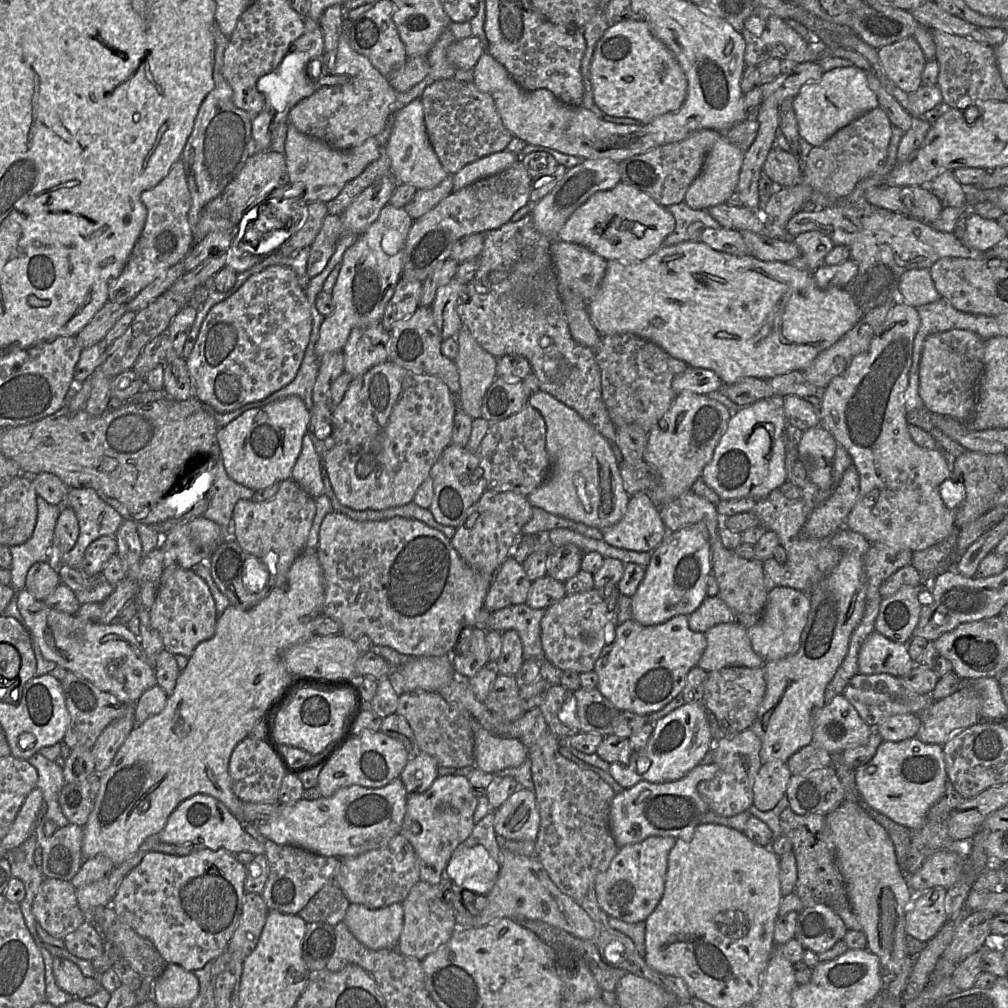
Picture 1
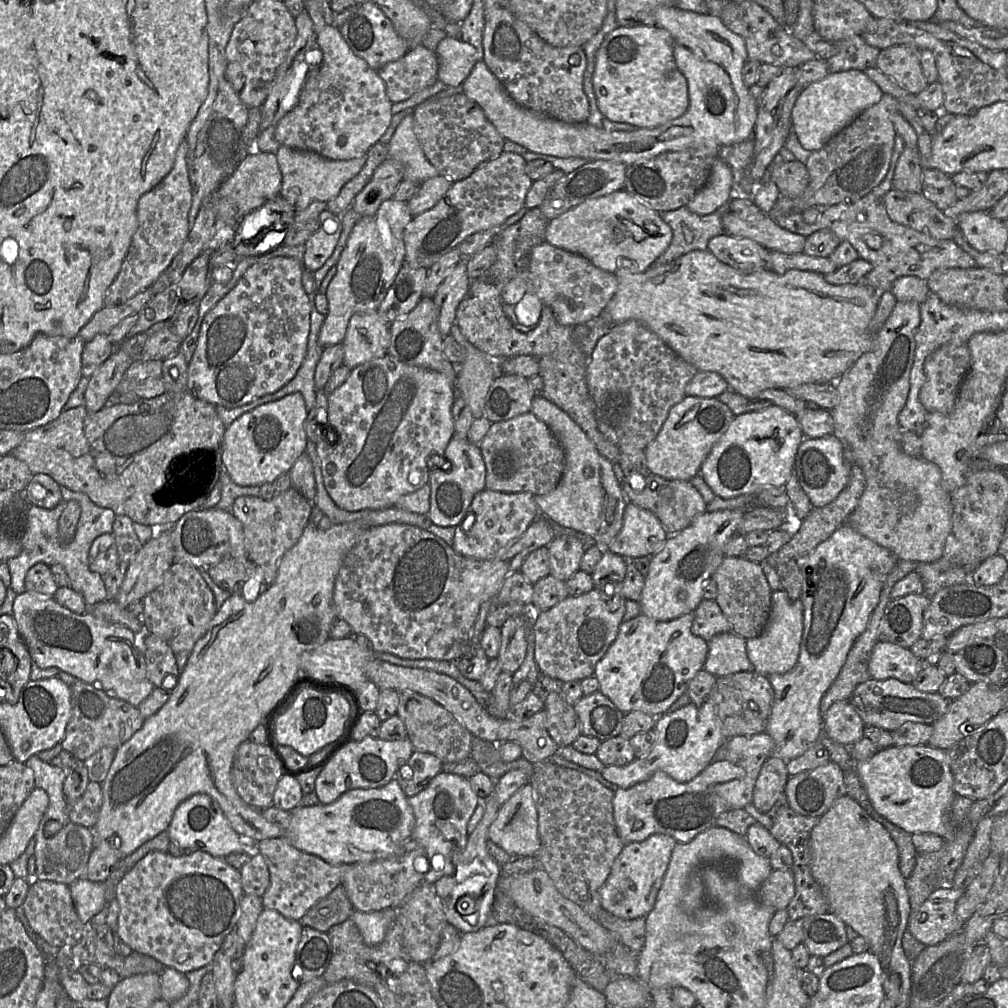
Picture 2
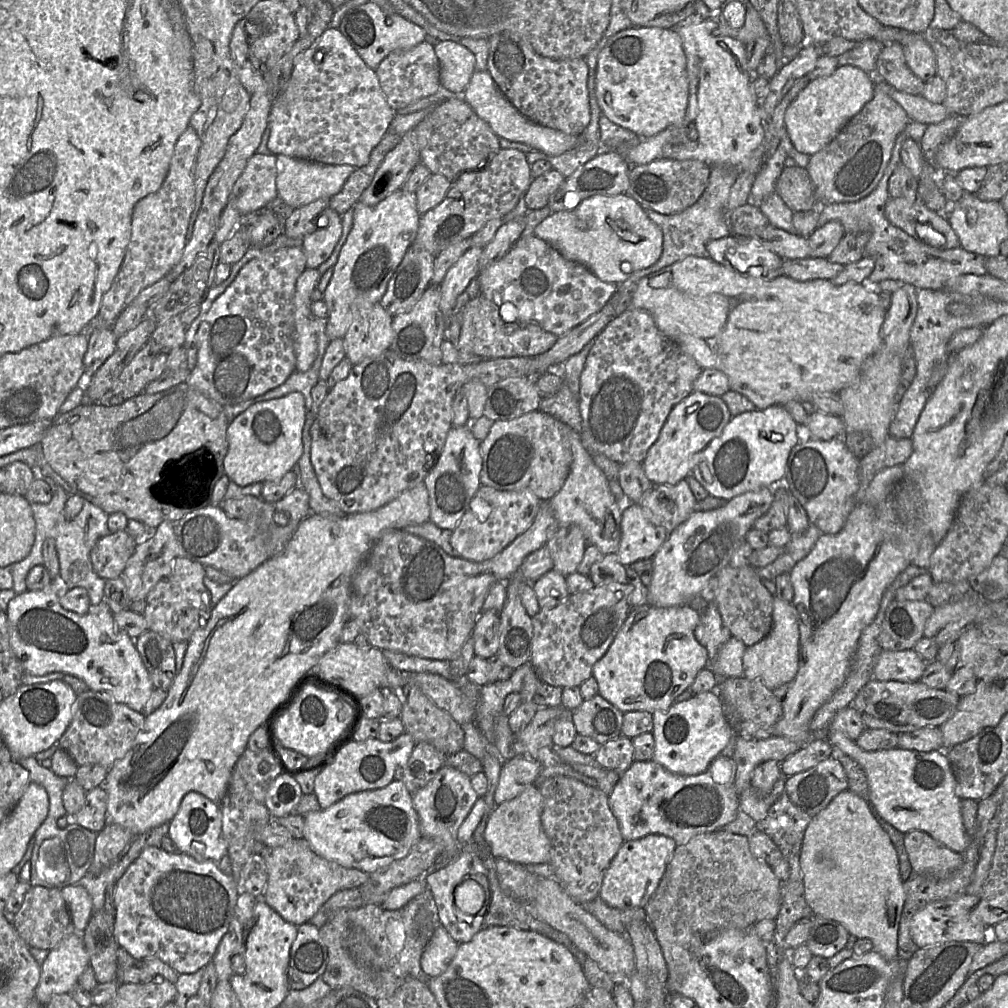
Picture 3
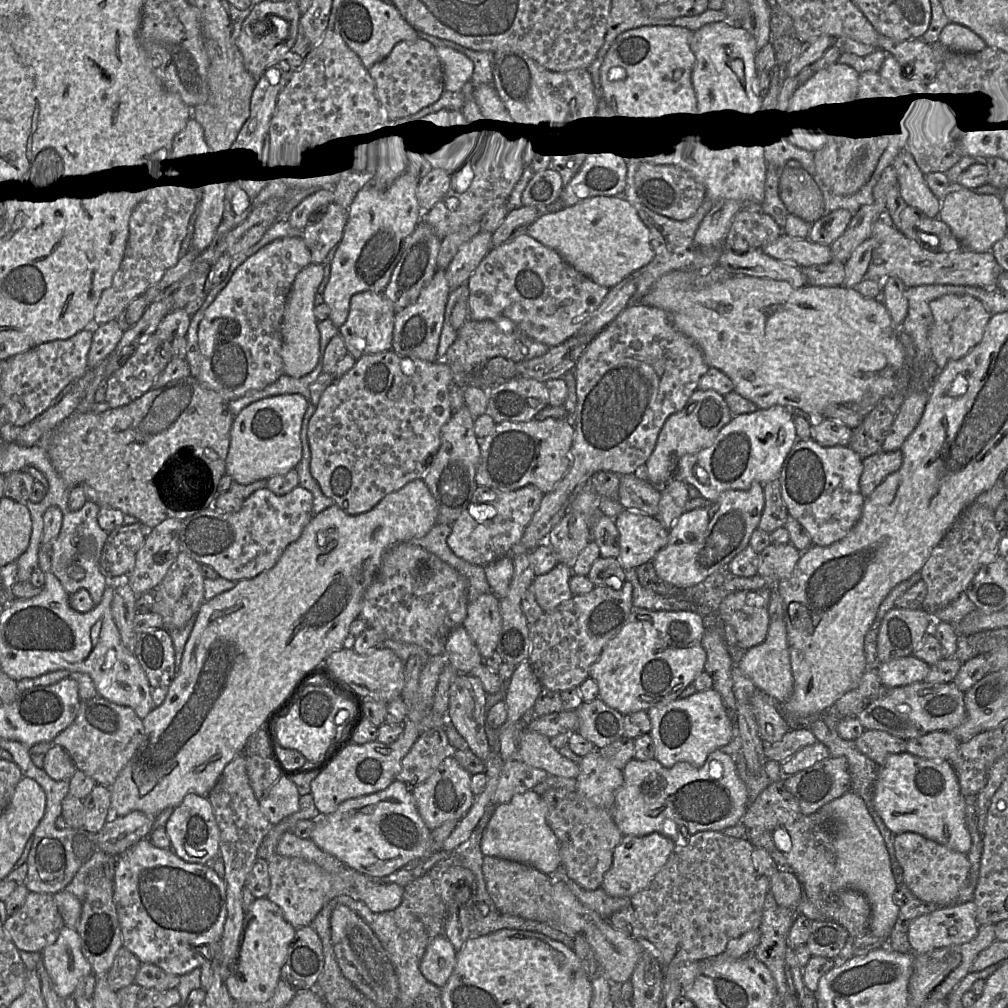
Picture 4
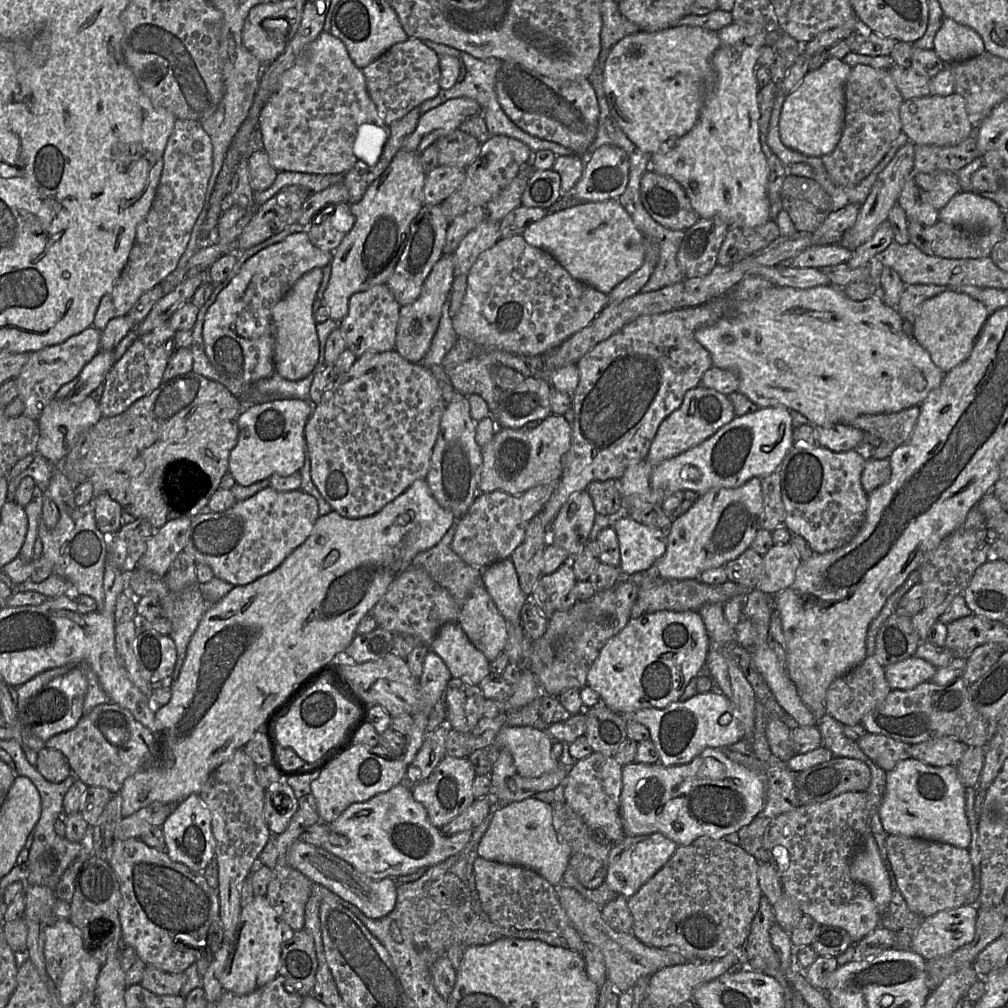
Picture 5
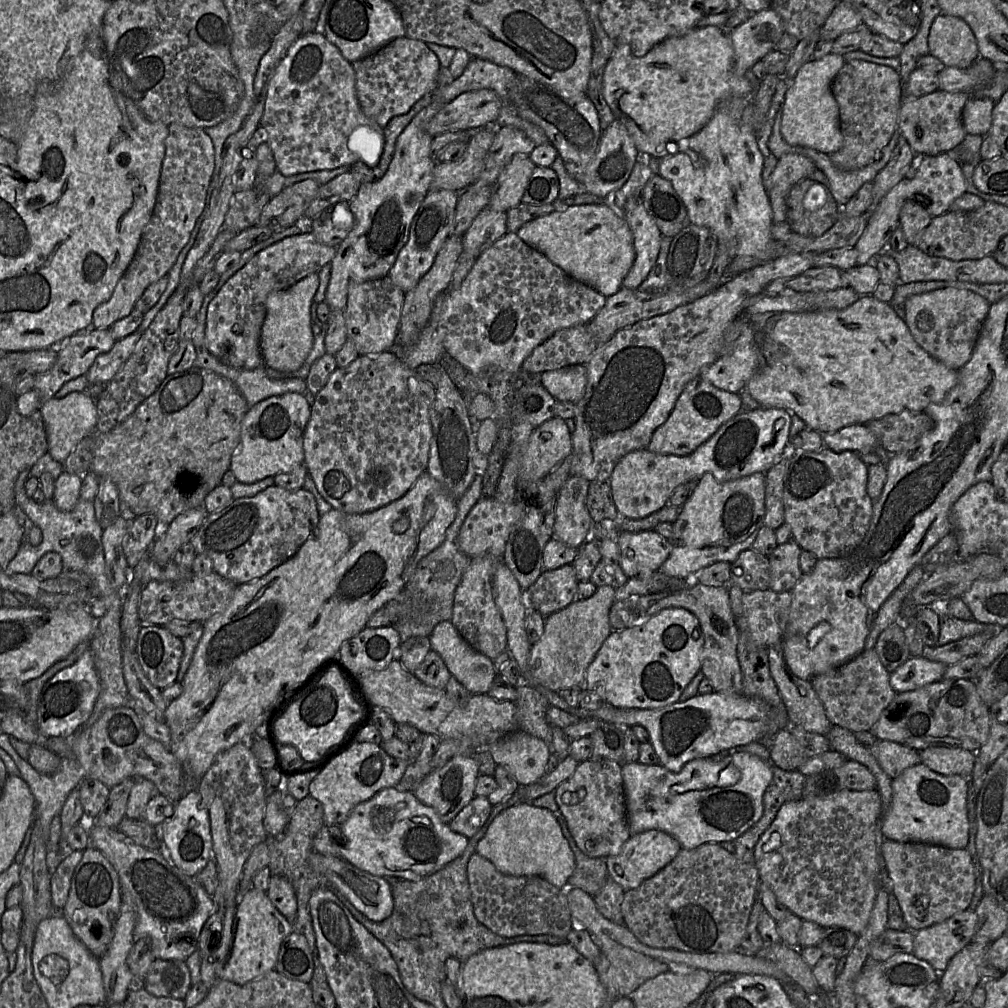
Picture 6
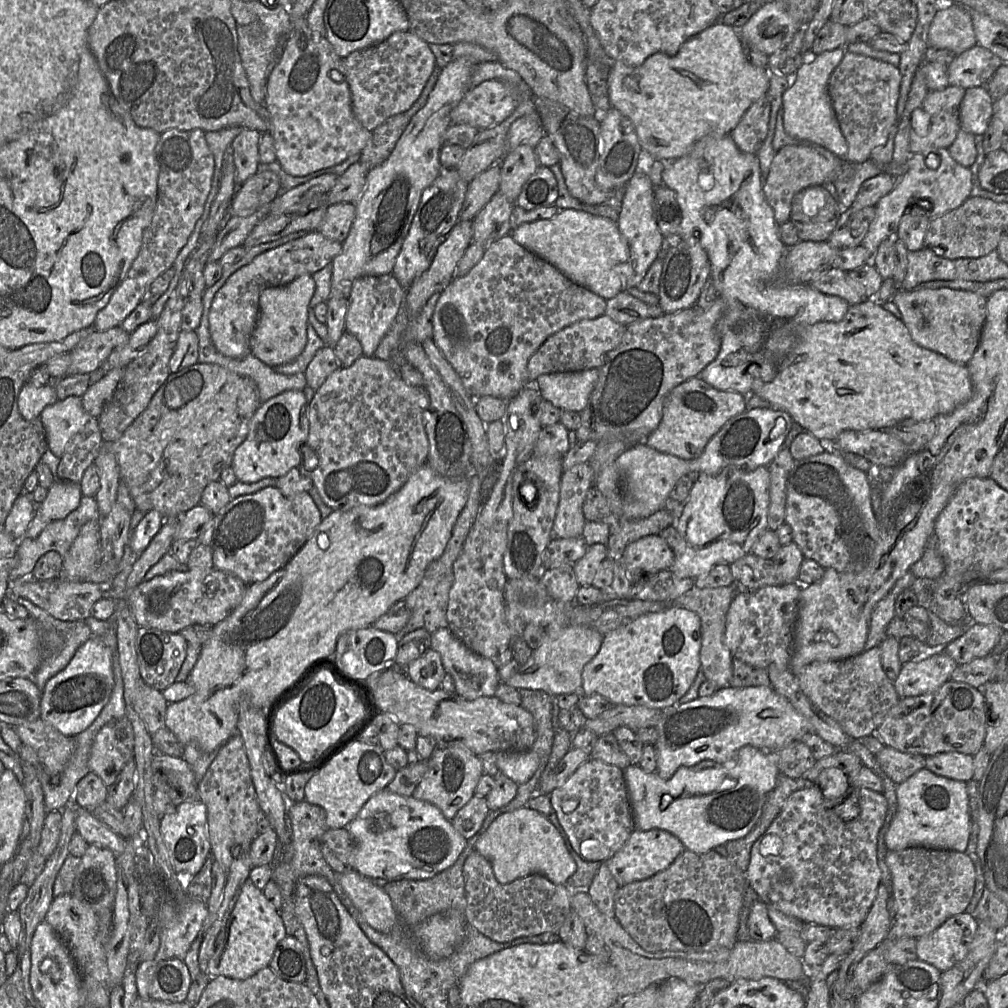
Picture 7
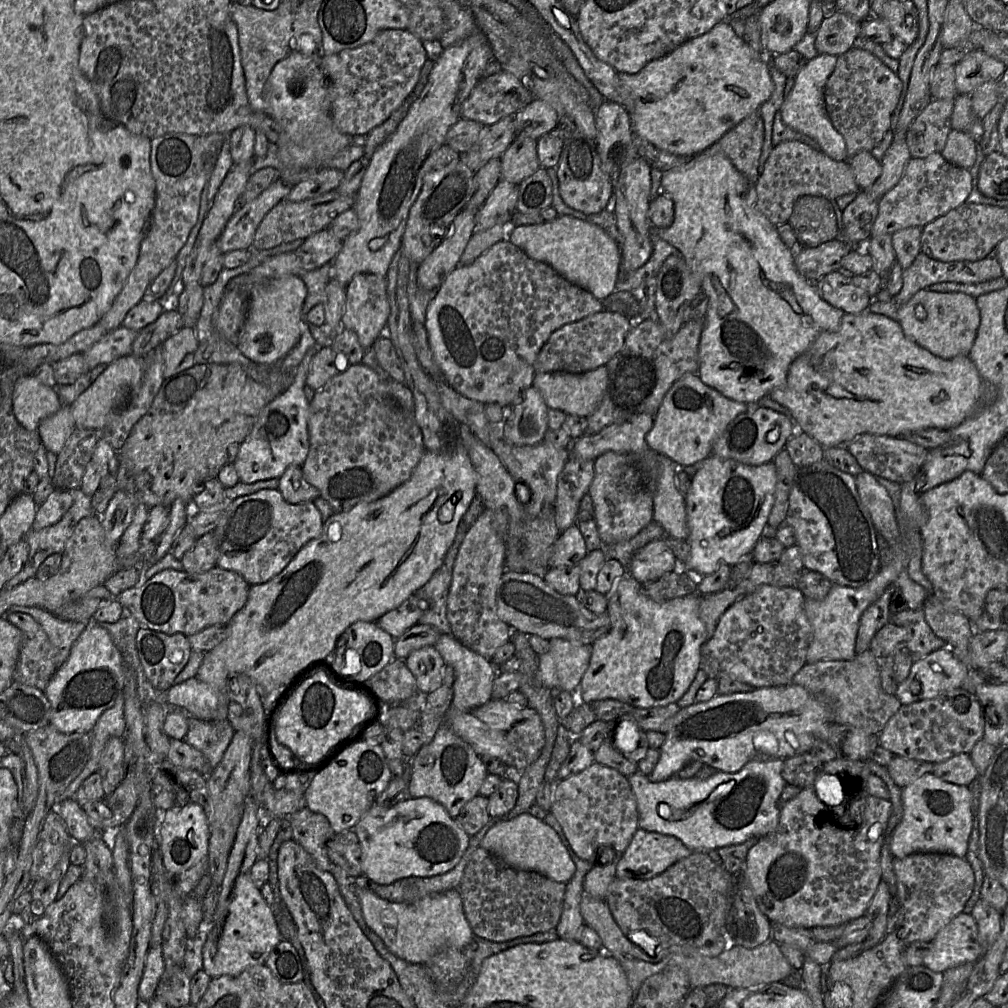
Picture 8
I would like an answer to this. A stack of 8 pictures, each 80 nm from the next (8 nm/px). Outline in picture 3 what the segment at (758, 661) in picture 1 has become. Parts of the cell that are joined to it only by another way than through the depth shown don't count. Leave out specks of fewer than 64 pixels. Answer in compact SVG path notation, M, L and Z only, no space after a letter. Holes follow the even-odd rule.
M730 636L706 668L710 668L718 679L743 676L742 657L745 648L741 640Z

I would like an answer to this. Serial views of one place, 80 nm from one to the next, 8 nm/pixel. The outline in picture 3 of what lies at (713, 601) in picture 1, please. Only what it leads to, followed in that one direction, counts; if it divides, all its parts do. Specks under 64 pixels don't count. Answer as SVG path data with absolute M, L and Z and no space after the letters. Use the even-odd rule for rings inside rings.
M709 603L700 614L700 620L694 630L695 639L707 650L708 664L712 661L731 633L724 625L714 603Z

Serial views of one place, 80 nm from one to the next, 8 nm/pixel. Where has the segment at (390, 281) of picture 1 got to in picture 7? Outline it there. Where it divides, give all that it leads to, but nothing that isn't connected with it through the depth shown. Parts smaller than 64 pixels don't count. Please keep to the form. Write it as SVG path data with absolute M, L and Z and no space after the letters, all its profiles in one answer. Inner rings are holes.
M460 57L443 67L425 106L412 117L388 159L368 170L363 191L355 202L355 220L341 252L331 263L331 296L348 299L357 278L392 274L422 193L443 171L439 160L442 138L451 126L451 111L471 88L475 65Z

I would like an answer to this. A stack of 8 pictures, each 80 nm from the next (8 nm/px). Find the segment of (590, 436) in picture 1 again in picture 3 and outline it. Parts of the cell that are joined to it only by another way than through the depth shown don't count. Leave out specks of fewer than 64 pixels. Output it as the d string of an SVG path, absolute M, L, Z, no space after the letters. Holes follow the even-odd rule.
M573 433L571 451L572 463L568 476L561 489L547 503L560 526L578 526L588 543L595 545L602 555L616 553L621 537L623 506L612 494L605 474L582 445L579 433Z

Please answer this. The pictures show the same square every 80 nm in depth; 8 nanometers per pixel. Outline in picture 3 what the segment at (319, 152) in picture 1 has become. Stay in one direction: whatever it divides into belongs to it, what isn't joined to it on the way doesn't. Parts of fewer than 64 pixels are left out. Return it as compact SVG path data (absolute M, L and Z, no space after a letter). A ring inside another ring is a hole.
M283 154L277 155L276 166L278 198L287 209L297 209L320 198L330 199L341 191L348 177L357 169L351 165L321 164Z

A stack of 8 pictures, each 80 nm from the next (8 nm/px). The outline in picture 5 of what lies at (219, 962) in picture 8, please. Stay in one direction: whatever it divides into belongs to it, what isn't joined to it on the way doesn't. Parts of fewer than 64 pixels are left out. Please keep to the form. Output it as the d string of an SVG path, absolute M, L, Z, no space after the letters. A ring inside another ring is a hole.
M254 896L242 907L232 944L229 945L221 977L224 990L245 995L275 979L279 975L282 944L293 933L294 930L271 906L266 896Z

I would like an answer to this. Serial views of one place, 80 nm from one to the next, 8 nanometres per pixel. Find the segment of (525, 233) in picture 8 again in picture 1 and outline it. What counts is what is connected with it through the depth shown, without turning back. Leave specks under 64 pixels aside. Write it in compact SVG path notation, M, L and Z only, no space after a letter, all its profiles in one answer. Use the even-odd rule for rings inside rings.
M621 181L610 190L595 193L576 209L558 232L556 239L584 246L607 261L638 262L655 253L674 228L675 219L667 207L660 205L646 193Z

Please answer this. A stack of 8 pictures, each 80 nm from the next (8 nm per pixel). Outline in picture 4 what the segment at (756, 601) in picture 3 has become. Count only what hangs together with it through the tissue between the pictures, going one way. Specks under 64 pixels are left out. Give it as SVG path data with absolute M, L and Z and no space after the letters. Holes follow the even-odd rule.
M749 591L729 594L718 608L718 617L722 623L733 628L737 644L745 650L761 644L767 636L770 625L768 606L748 605L747 592Z

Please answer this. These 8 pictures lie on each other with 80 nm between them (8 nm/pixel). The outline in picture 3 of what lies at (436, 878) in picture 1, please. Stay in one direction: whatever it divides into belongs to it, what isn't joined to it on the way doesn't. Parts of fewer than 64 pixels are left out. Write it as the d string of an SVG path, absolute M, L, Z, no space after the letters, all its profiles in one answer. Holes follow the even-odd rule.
M449 766L441 767L435 777L413 795L412 802L419 817L422 837L431 838L442 845L442 862L456 857L460 852L462 845L457 833L478 798L470 777Z

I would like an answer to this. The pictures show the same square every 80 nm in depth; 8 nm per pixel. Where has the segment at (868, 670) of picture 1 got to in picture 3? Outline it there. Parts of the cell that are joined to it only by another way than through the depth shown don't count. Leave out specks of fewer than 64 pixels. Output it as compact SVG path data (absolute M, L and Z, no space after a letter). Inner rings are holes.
M913 649L881 650L873 677L878 681L919 682L926 668L927 662Z

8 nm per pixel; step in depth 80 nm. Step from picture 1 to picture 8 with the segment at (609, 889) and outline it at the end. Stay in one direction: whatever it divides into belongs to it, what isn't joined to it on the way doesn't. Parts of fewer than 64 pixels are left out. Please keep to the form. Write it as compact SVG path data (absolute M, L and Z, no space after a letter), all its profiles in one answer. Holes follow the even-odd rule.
M638 828L616 867L621 879L650 879L693 851L678 838Z

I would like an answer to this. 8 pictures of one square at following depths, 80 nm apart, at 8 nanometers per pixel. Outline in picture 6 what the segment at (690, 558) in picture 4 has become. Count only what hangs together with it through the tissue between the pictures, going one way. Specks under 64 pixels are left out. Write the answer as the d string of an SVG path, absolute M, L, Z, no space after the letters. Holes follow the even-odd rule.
M757 472L726 482L704 474L672 523L671 551L658 572L672 578L693 580L699 571L714 563L731 564L742 551L751 548L764 526L764 499L765 473Z

